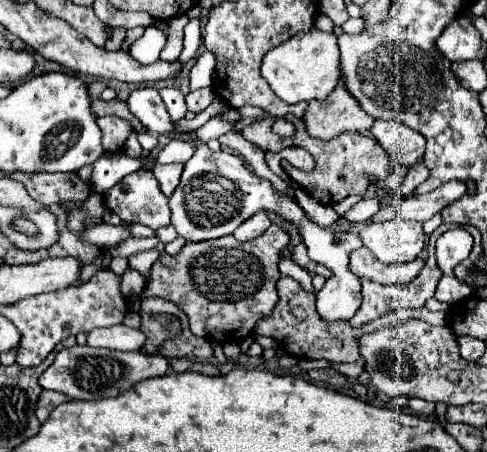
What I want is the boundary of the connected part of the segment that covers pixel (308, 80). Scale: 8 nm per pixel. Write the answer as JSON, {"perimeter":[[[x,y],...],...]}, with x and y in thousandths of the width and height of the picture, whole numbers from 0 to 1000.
{"perimeter":[[[649,60],[632,73],[612,73],[591,91],[575,95],[559,113],[546,117],[538,135],[538,170],[554,188],[559,201],[587,228],[616,223],[665,223],[682,197],[690,197],[702,162],[698,162],[698,113],[690,95],[690,77],[661,73]]]}

